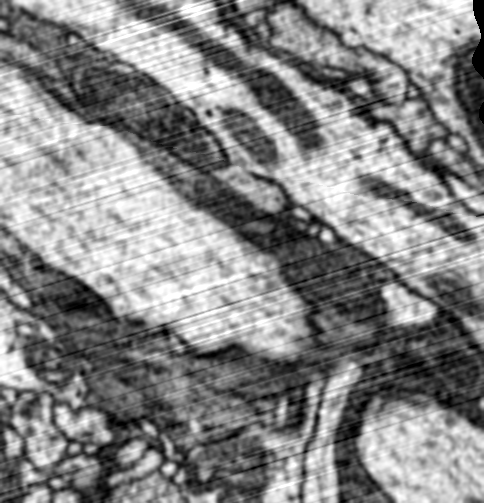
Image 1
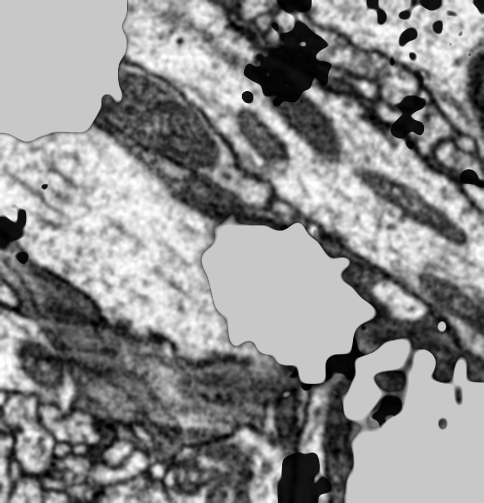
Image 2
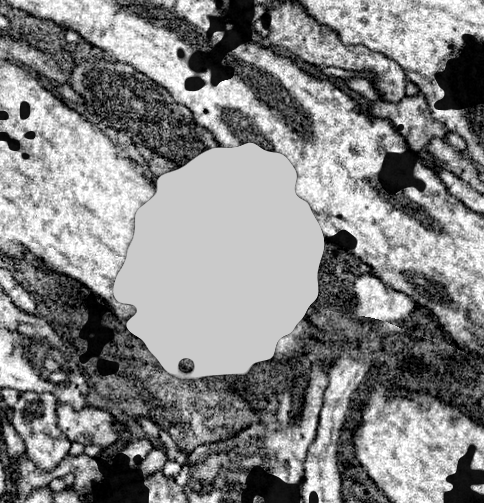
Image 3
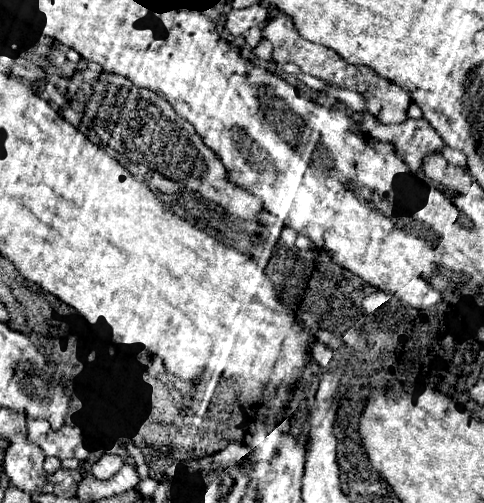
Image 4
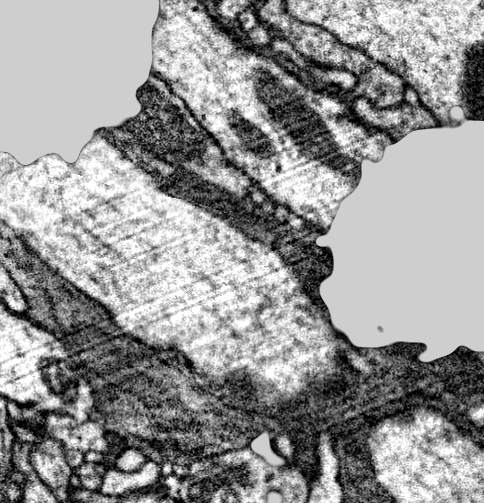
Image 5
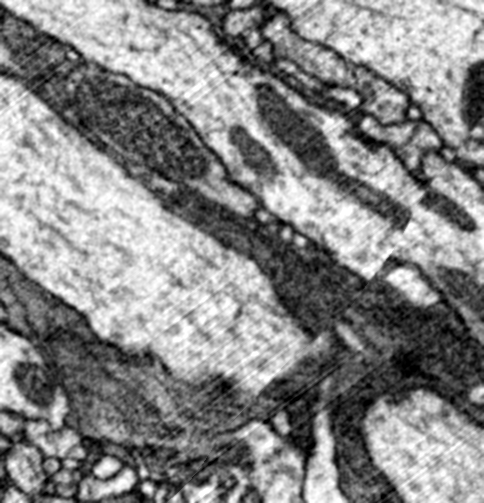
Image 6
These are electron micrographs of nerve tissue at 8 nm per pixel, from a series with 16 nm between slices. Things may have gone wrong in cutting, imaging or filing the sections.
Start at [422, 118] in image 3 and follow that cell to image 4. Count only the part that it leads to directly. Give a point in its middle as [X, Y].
[413, 139]

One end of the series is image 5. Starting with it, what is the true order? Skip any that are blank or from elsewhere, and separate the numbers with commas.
5, 6, 4, 2, 1, 3

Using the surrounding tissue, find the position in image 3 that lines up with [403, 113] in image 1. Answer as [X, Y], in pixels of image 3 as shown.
[401, 112]

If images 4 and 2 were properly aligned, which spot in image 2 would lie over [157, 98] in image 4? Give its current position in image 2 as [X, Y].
[167, 85]

